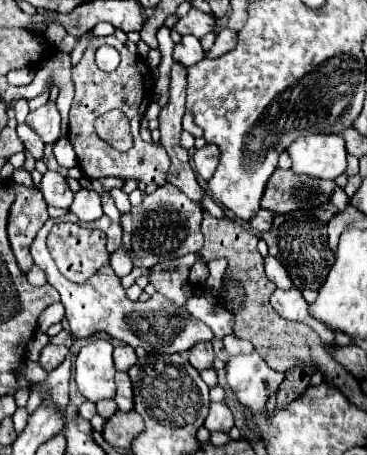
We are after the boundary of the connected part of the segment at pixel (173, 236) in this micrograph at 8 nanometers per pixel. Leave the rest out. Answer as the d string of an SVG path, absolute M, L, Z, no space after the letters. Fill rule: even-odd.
M164 184L158 186L152 194L146 194L140 206L132 206L130 212L122 214L120 226L122 226L122 244L132 252L132 262L134 266L144 266L152 268L160 262L198 252L204 244L204 236L200 232L200 222L202 222L202 208L196 206L192 200L184 196L176 186Z

